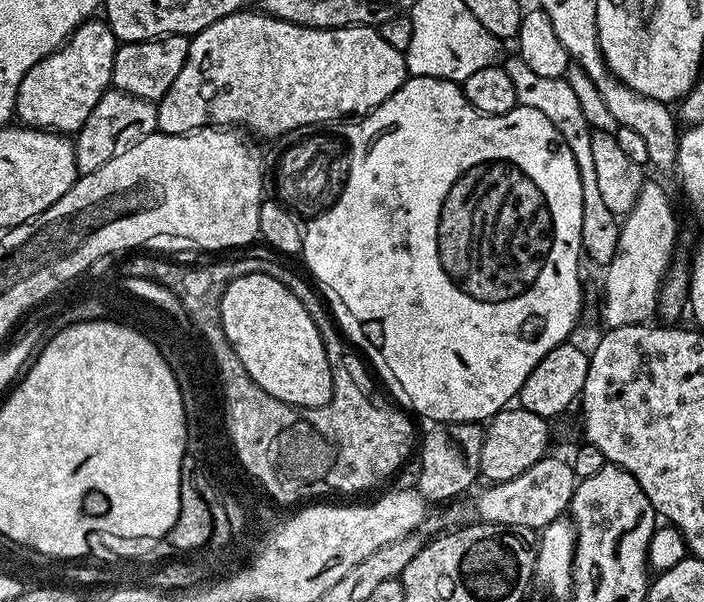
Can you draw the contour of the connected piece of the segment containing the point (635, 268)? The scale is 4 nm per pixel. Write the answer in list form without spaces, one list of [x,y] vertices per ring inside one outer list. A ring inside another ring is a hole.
[[[652,178],[645,179],[642,190],[638,194],[636,199],[636,205],[630,209],[627,216],[623,217],[622,223],[620,224],[620,237],[617,242],[617,250],[613,256],[613,260],[609,262],[606,267],[606,271],[603,273],[604,276],[604,320],[605,325],[608,328],[617,328],[623,324],[638,324],[649,319],[648,315],[655,313],[657,311],[657,300],[659,298],[660,288],[663,285],[664,277],[669,271],[670,265],[673,263],[674,256],[672,256],[672,251],[676,248],[676,216],[672,213],[672,204],[668,201],[668,196],[664,193],[664,188],[660,184],[655,184]]]

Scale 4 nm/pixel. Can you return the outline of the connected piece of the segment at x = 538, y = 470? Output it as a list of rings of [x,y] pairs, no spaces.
[[[546,454],[530,470],[501,484],[493,483],[476,500],[476,512],[485,524],[505,524],[511,528],[543,530],[550,522],[561,519],[571,509],[572,495],[578,483],[571,463]]]

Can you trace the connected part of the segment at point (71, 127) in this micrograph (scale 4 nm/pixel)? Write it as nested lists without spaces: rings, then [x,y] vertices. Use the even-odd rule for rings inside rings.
[[[103,18],[83,20],[59,48],[52,51],[46,58],[39,60],[34,66],[30,66],[30,70],[26,70],[18,86],[14,109],[15,119],[29,128],[43,128],[49,132],[61,134],[79,132],[86,118],[90,118],[90,110],[98,106],[98,98],[102,98],[102,94],[109,91],[117,47],[116,35],[110,30],[107,20]]]

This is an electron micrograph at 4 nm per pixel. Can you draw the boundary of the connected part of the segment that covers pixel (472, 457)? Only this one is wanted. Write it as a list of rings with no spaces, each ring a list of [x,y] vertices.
[[[460,420],[457,424],[431,425],[432,429],[424,436],[424,449],[420,452],[420,477],[414,484],[423,500],[429,505],[440,504],[460,496],[480,476],[480,459],[484,428],[471,420]]]

